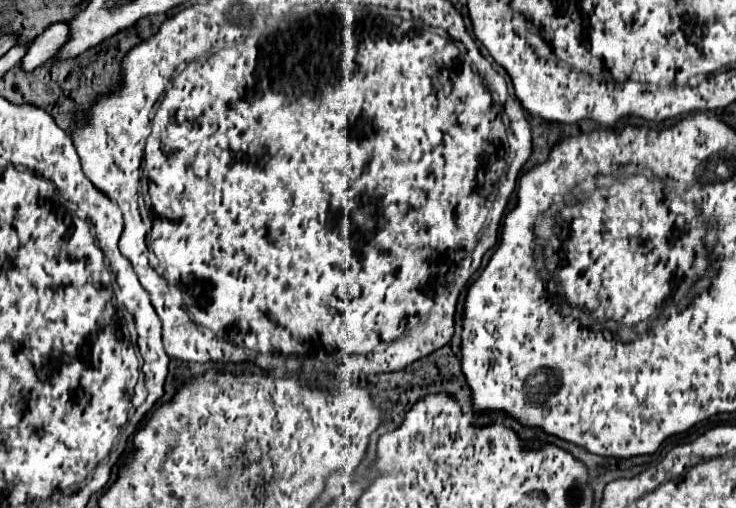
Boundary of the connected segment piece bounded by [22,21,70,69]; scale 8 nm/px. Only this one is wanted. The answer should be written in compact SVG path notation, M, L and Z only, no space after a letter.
M64 21L52 23L40 37L34 39L28 53L24 55L22 67L24 69L36 69L44 61L52 59L54 53L58 53L66 45L68 39L70 39L70 25Z

